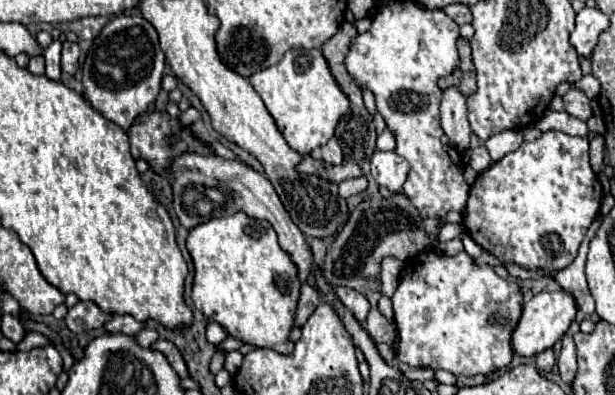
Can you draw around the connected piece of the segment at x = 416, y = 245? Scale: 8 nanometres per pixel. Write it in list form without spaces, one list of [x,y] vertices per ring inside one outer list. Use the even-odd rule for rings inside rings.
[[[392,194],[390,198],[360,202],[350,212],[344,228],[338,232],[336,240],[328,248],[328,254],[324,260],[324,276],[328,278],[328,282],[338,282],[338,286],[350,286],[366,294],[366,298],[372,304],[372,310],[366,320],[366,330],[376,344],[384,342],[388,346],[396,346],[398,342],[394,322],[386,320],[376,306],[378,298],[382,296],[380,294],[380,260],[384,256],[396,256],[398,260],[406,262],[430,248],[432,248],[432,238],[424,230],[424,218],[404,194]]]

